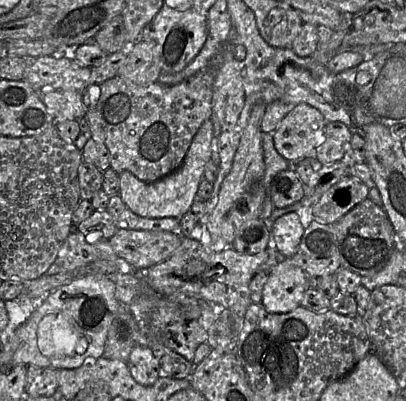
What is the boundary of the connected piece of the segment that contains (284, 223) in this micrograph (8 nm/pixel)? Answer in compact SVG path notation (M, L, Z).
M291 212L273 222L270 235L282 256L290 258L297 252L304 231L300 216Z

